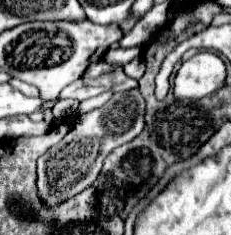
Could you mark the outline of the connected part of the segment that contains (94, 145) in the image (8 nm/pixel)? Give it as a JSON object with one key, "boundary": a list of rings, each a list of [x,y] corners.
{"boundary":[[[130,89],[126,93],[116,93],[110,97],[110,101],[102,109],[94,109],[86,115],[80,115],[74,123],[68,135],[50,147],[40,159],[38,159],[38,179],[36,189],[42,205],[48,209],[64,203],[66,199],[74,197],[82,189],[90,187],[92,181],[100,175],[104,157],[116,149],[118,145],[132,141],[136,135],[144,129],[144,97],[138,89]]]}

